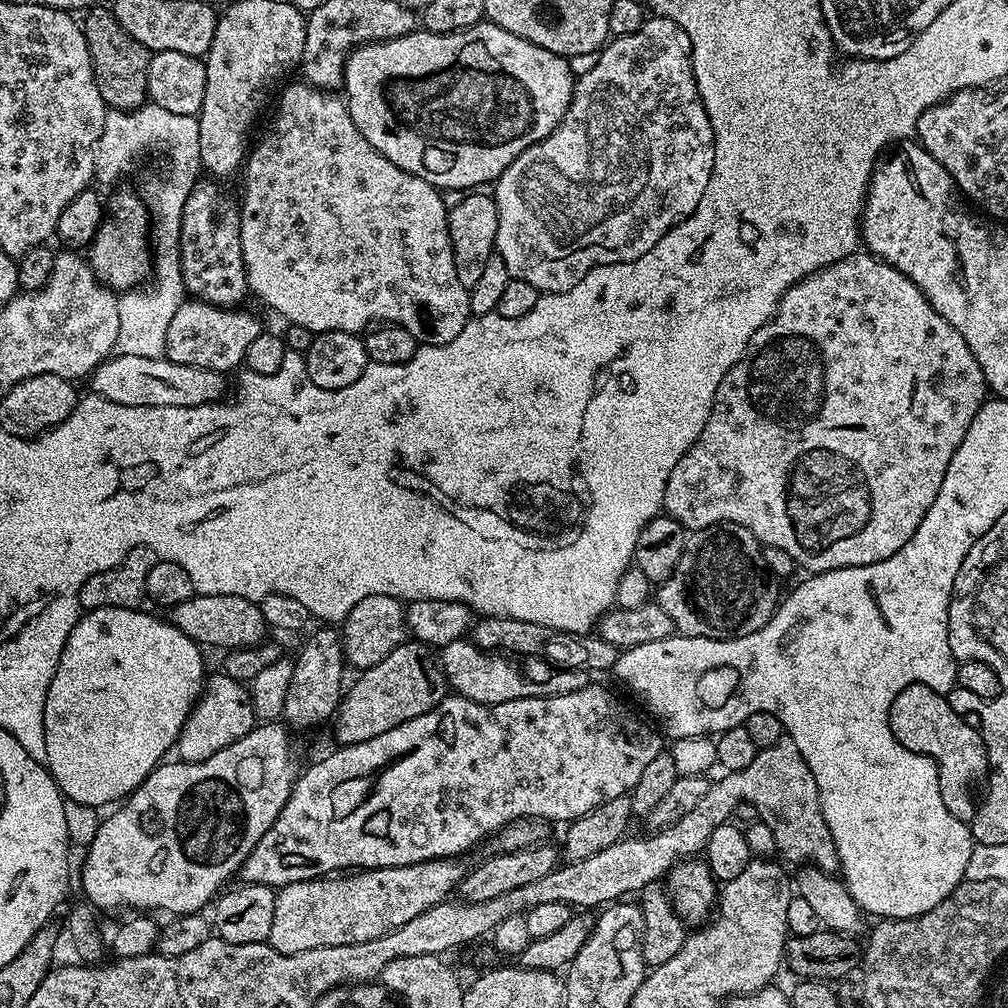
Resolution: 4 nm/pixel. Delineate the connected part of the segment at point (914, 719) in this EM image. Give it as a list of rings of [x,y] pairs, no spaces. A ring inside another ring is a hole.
[[[914,683],[899,692],[891,704],[891,732],[902,746],[914,753],[928,756],[939,770],[939,793],[946,810],[959,821],[969,823],[975,816],[977,805],[970,801],[970,782],[987,771],[988,755],[976,728],[954,713],[947,697],[921,683]]]

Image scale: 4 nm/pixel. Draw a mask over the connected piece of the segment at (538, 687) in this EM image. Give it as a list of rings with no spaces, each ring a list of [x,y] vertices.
[[[471,639],[455,640],[443,645],[438,652],[438,663],[444,670],[447,687],[455,695],[465,696],[479,704],[501,704],[518,698],[531,696],[557,696],[567,692],[579,692],[581,688],[589,687],[590,676],[587,671],[560,668],[553,676],[545,680],[531,680],[518,665],[507,655],[496,650],[485,650],[472,643]]]

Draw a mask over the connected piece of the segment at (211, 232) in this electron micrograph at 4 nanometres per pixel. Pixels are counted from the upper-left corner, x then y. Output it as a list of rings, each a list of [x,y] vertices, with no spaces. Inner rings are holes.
[[[202,184],[188,193],[180,219],[180,269],[184,290],[189,297],[230,308],[239,305],[240,299],[250,292],[244,273],[240,222],[235,215],[219,216],[220,200],[215,190]]]

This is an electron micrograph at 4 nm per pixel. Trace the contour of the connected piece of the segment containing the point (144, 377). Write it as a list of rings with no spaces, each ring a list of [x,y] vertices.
[[[113,355],[92,371],[91,391],[95,395],[128,406],[202,406],[225,399],[228,384],[225,373],[202,370],[198,366],[182,366],[167,358],[138,358]]]

